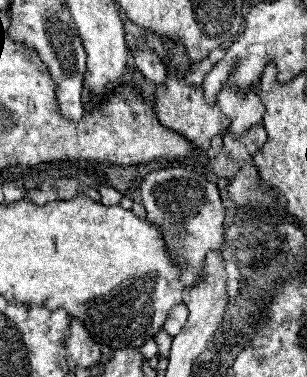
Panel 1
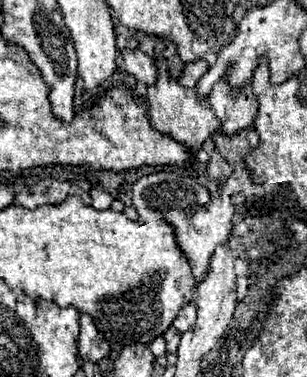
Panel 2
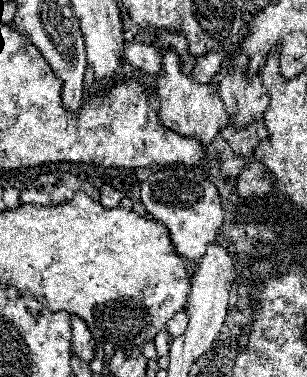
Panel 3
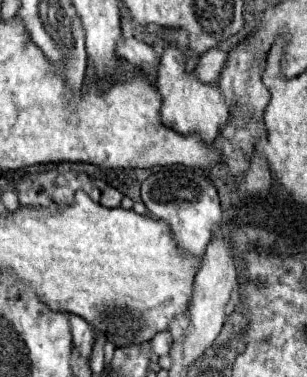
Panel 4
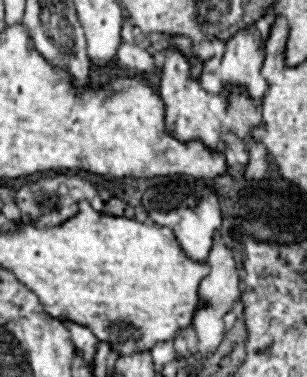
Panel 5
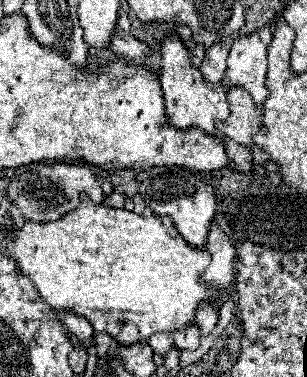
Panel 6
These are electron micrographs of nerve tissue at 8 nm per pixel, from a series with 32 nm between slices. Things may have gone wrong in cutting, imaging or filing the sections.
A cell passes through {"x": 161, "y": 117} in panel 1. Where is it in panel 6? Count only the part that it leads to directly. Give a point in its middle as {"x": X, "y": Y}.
{"x": 191, "y": 103}

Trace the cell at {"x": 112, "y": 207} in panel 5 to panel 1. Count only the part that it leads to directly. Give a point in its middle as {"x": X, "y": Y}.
{"x": 110, "y": 196}

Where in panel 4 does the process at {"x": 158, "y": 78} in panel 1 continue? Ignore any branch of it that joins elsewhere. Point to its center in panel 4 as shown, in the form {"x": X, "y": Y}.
{"x": 133, "y": 50}

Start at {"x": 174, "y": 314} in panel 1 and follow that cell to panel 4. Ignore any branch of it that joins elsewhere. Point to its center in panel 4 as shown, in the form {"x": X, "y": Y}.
{"x": 178, "y": 329}

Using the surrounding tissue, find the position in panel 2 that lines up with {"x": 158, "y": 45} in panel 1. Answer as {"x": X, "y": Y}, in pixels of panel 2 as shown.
{"x": 149, "y": 49}

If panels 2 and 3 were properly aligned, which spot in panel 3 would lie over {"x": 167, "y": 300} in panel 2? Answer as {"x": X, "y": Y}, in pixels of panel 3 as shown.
{"x": 158, "y": 304}

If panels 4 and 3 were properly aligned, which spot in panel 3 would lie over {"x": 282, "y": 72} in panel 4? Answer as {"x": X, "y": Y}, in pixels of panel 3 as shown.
{"x": 282, "y": 72}

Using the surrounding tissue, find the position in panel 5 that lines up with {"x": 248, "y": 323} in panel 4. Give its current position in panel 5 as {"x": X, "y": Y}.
{"x": 250, "y": 332}

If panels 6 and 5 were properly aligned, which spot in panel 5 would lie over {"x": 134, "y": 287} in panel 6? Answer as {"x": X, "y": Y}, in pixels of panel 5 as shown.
{"x": 136, "y": 296}

